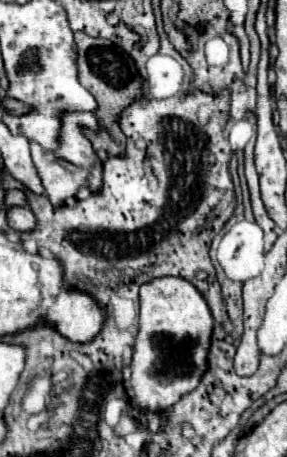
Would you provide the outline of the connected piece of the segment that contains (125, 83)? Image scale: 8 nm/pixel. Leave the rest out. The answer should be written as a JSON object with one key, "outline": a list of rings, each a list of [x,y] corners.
{"outline":[[[76,32],[76,34],[74,34],[74,40],[76,40],[76,44],[78,44],[78,74],[80,74],[80,84],[82,84],[86,90],[90,90],[90,92],[94,94],[94,98],[96,98],[96,102],[98,102],[98,112],[96,112],[96,114],[98,114],[100,124],[102,124],[102,132],[98,132],[98,134],[86,132],[86,136],[92,140],[94,150],[96,150],[98,154],[104,152],[104,154],[108,154],[108,156],[124,156],[124,152],[126,152],[126,136],[124,136],[124,132],[120,130],[120,114],[122,114],[130,104],[134,104],[136,100],[142,100],[142,98],[144,98],[144,88],[142,88],[144,80],[142,80],[142,76],[140,76],[140,72],[138,72],[134,60],[132,60],[126,52],[122,52],[114,42],[104,40],[104,38],[92,38],[92,36],[84,34],[84,32]]]}

